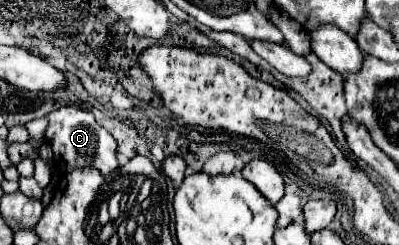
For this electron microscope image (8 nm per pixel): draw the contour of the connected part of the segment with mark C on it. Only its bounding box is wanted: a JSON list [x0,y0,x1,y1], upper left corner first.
[45,106,119,174]

